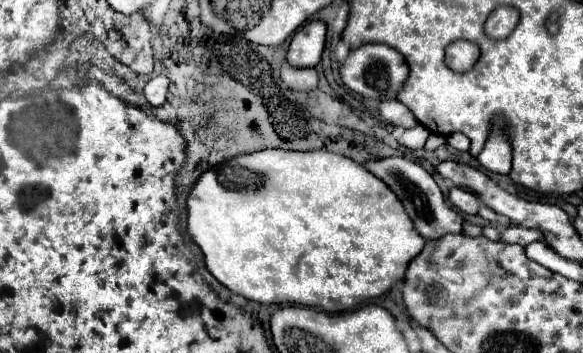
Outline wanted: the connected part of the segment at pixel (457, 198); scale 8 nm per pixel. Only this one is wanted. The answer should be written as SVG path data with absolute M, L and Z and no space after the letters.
M452 187L450 189L448 199L452 201L452 205L456 205L462 213L468 213L468 215L476 215L478 209L480 209L478 197L474 193L464 191L464 189L458 189L458 187Z

